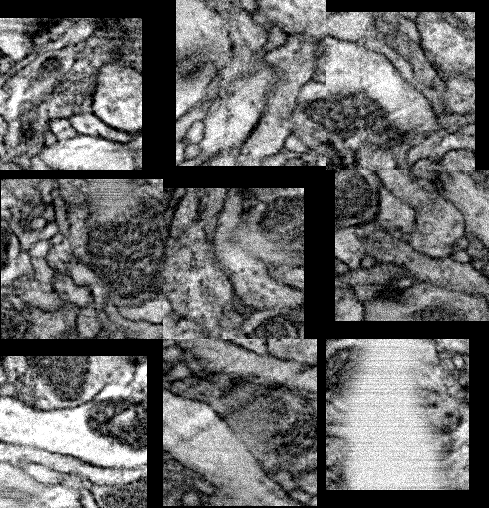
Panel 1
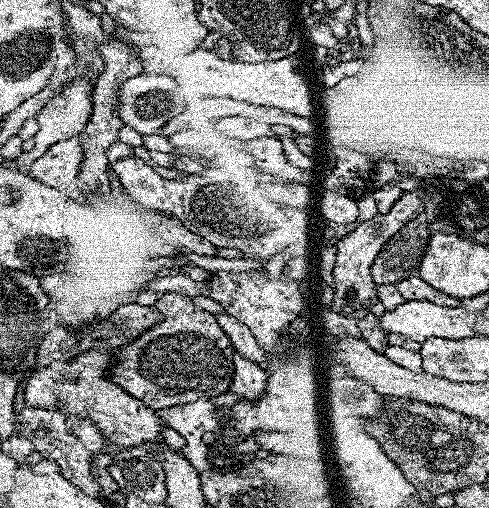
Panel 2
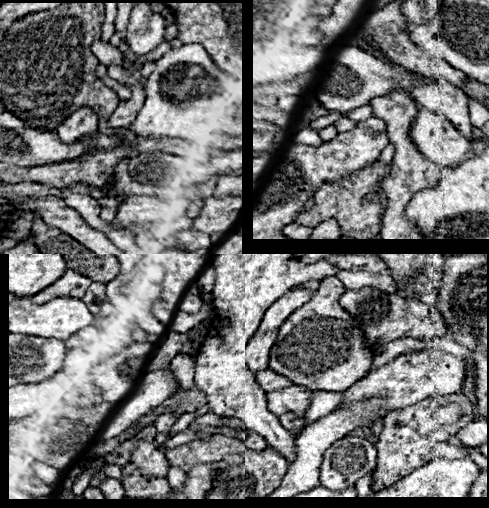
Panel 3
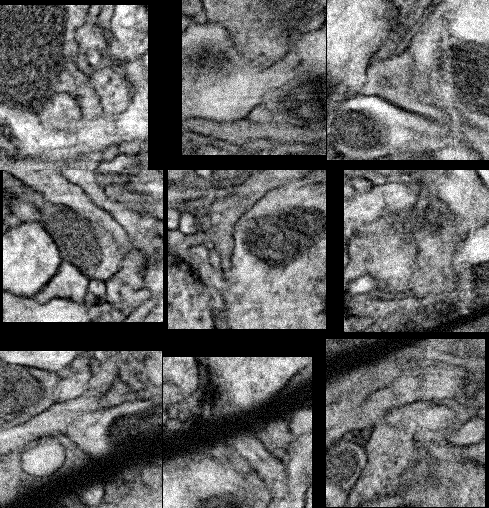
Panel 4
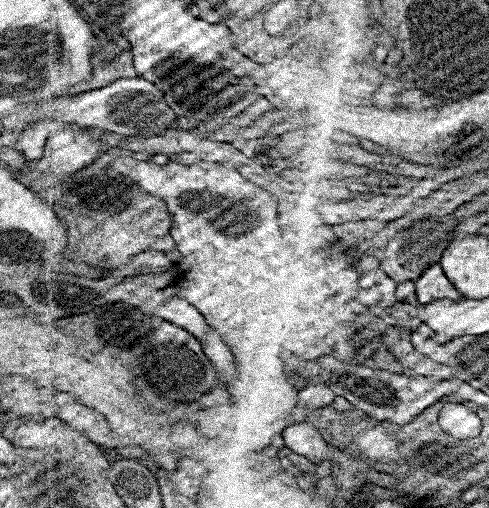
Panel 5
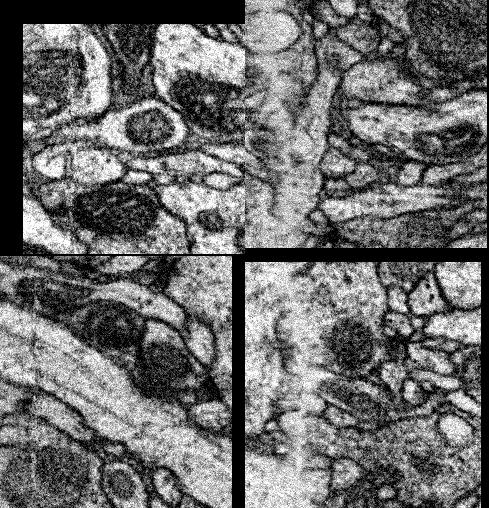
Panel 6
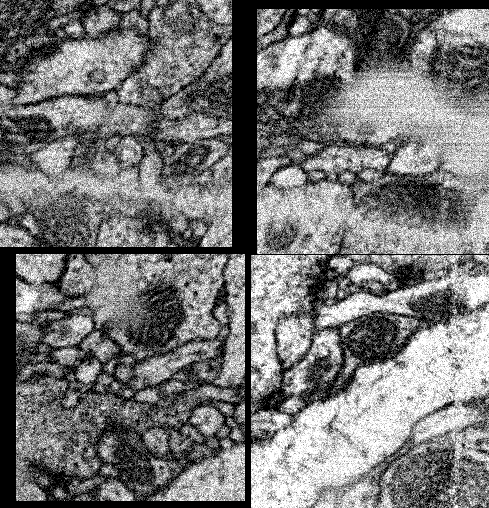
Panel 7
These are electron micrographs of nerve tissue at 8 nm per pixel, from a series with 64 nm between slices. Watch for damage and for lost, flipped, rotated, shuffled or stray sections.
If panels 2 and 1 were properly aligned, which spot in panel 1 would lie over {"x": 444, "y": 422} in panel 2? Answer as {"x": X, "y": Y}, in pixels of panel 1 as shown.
{"x": 289, "y": 407}

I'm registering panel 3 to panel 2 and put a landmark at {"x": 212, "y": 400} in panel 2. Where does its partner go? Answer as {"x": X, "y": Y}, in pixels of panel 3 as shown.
{"x": 286, "y": 383}

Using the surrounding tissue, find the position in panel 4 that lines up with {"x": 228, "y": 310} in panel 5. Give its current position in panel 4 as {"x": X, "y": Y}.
{"x": 265, "y": 371}

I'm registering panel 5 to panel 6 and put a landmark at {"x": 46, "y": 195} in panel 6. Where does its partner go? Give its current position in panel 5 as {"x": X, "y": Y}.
{"x": 26, "y": 174}

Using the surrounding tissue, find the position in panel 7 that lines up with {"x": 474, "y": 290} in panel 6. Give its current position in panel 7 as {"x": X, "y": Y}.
{"x": 30, "y": 264}

